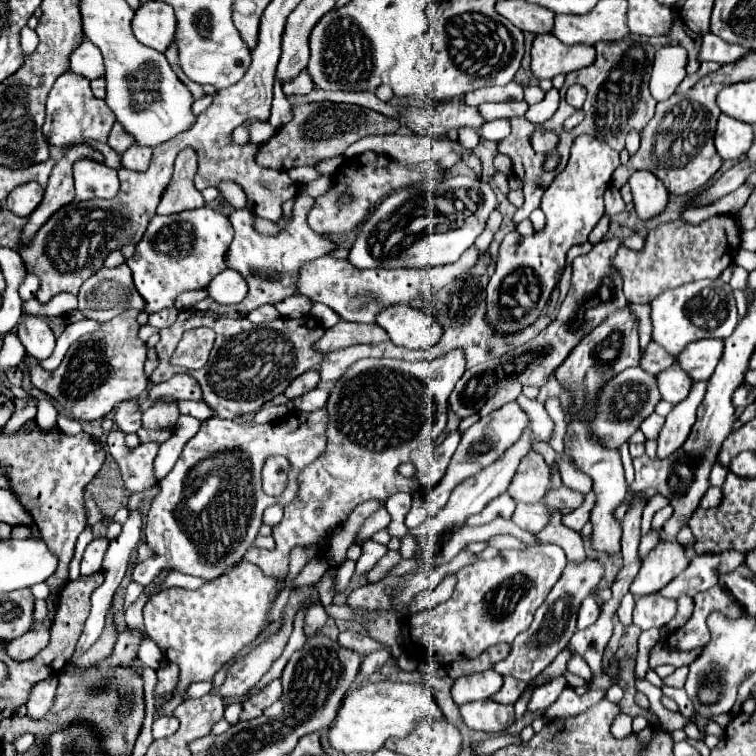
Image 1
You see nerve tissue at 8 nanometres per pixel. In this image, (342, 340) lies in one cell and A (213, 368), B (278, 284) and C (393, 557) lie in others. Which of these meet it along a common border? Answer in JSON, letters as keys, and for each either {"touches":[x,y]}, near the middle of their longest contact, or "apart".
{"A":{"touches":[315,342]},"B":"apart","C":"apart"}

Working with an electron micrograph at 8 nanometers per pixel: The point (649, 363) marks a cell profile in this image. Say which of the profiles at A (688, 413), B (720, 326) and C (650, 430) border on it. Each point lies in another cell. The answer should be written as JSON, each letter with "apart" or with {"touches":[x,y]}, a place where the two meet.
{"A":"apart","B":{"touches":[664,348]},"C":"apart"}

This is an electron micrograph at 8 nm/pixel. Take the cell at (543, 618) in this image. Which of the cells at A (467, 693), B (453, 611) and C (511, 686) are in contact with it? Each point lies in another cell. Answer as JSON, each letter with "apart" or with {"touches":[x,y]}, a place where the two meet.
{"A":{"touches":[497,672]},"B":{"touches":[541,604]},"C":{"touches":[517,678]}}

